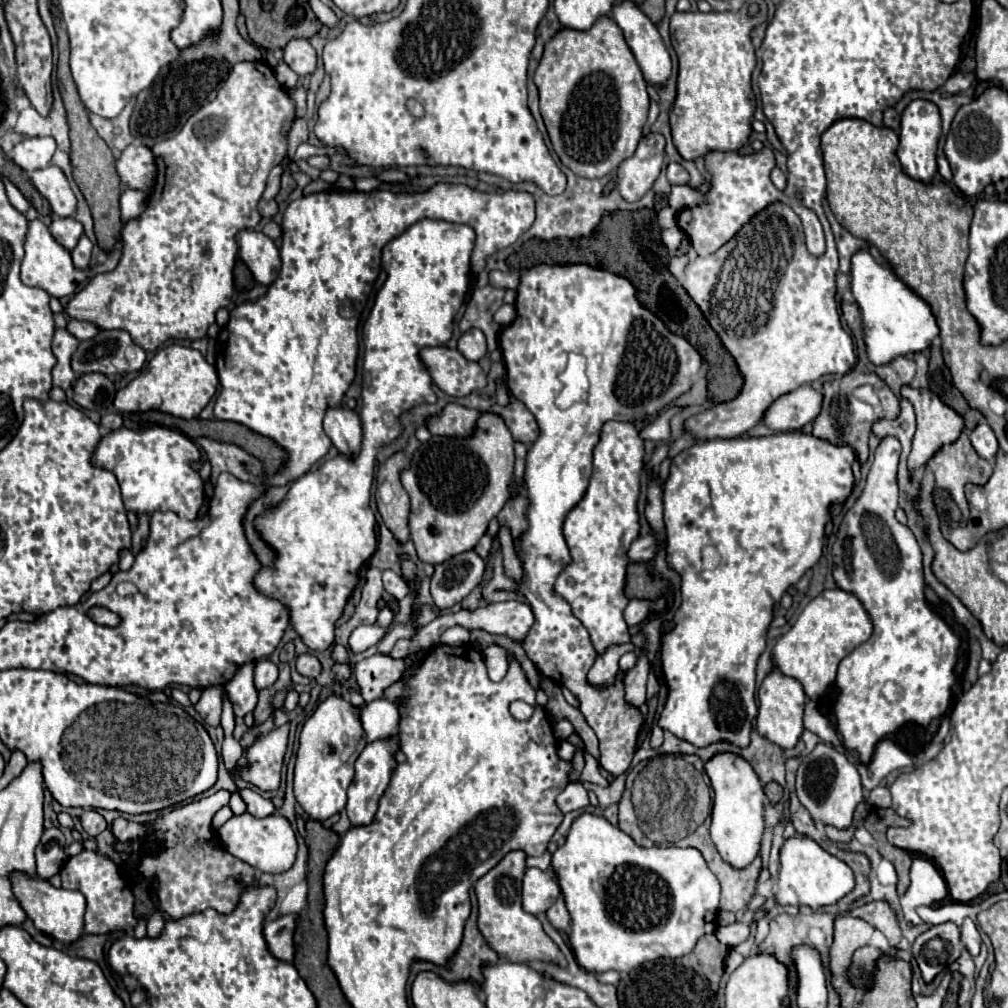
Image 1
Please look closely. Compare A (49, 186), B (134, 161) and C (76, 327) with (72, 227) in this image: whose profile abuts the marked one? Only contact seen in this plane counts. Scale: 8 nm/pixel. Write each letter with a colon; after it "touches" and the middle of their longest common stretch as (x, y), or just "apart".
A: touches (62, 217)
B: apart
C: apart

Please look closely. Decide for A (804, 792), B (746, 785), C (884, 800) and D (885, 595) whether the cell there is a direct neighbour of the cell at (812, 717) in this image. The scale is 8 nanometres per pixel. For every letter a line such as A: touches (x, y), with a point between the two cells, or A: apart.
A: touches (831, 744)
B: apart
C: apart
D: touches (839, 736)

